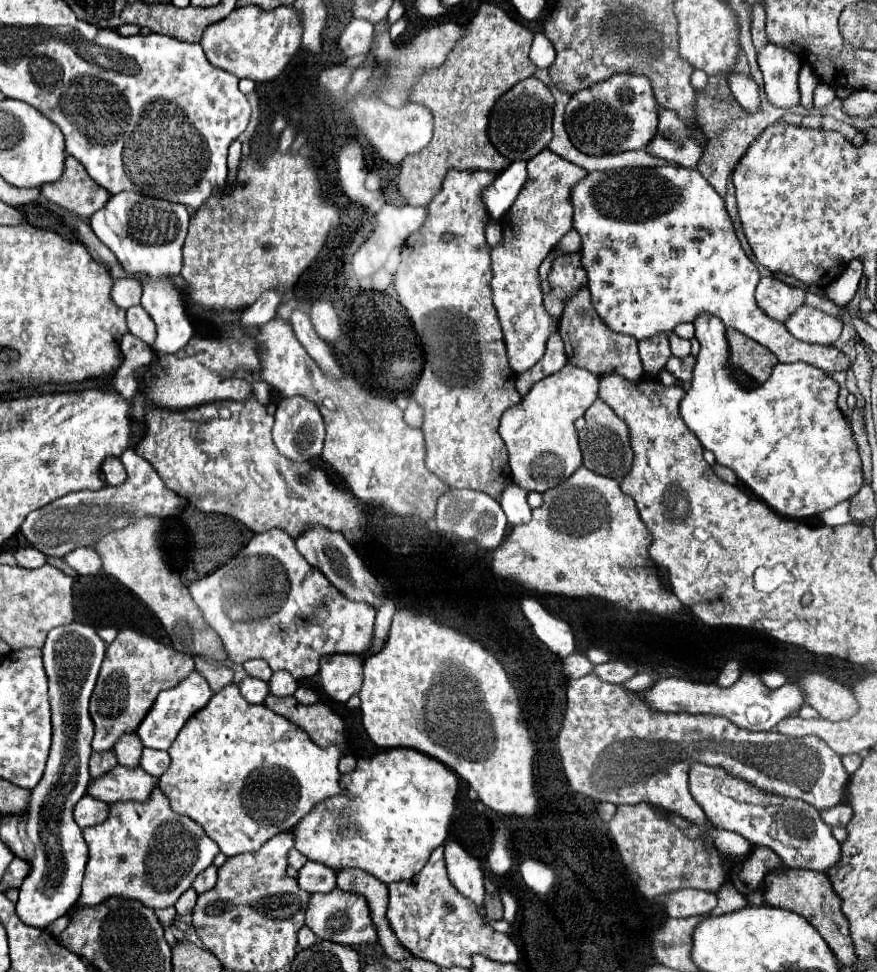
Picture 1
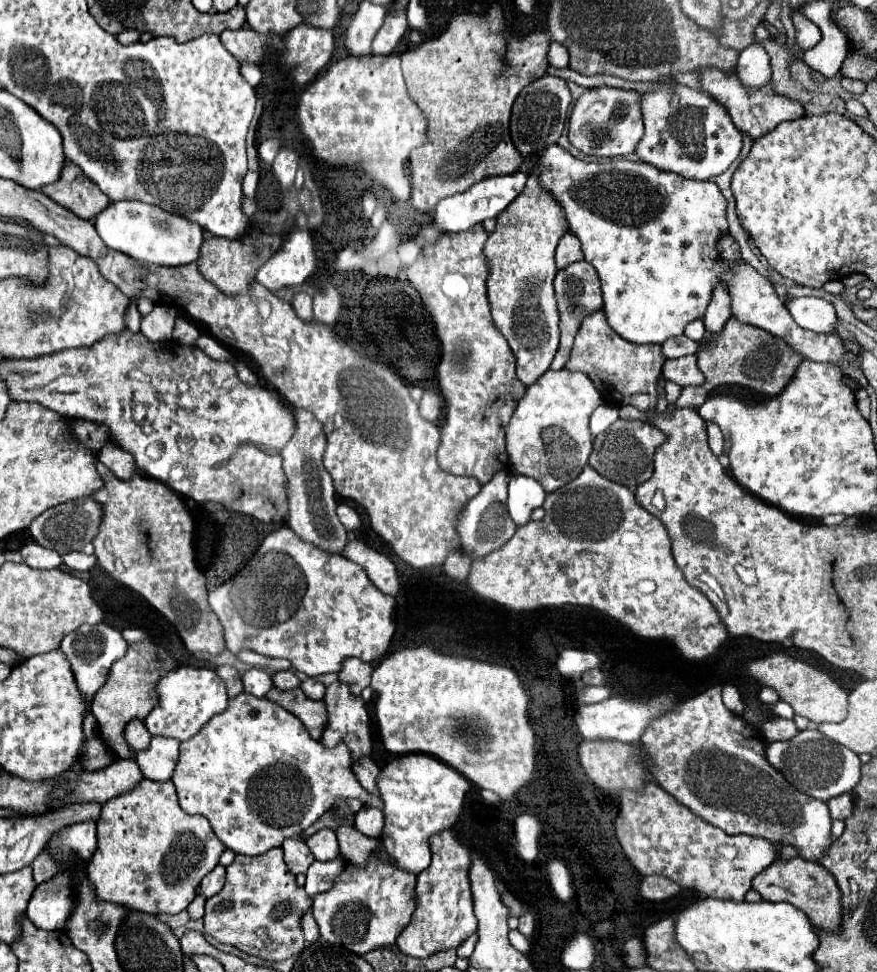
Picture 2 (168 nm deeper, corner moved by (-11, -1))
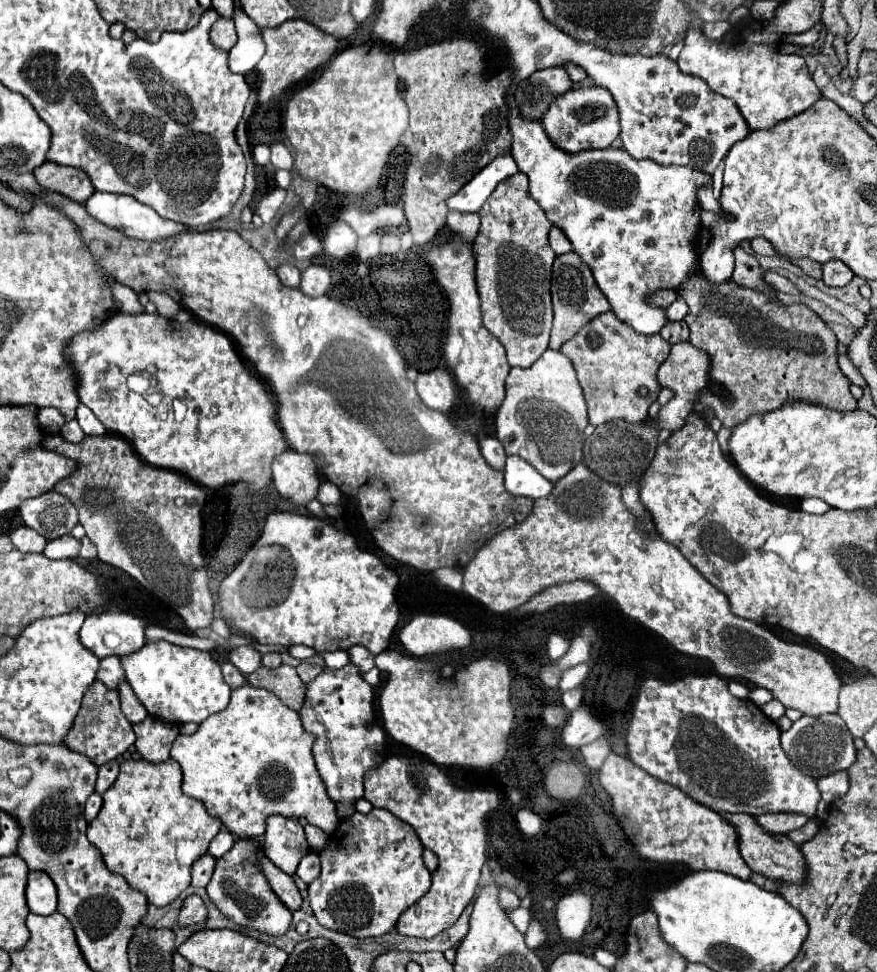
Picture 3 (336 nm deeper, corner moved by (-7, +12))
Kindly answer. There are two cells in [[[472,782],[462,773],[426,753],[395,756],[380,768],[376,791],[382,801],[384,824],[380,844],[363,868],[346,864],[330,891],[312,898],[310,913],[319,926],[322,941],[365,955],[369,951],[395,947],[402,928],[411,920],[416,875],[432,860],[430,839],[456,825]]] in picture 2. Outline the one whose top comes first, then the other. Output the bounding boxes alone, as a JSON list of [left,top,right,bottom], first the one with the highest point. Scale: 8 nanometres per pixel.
[[372,753,472,875],[310,856,416,955]]

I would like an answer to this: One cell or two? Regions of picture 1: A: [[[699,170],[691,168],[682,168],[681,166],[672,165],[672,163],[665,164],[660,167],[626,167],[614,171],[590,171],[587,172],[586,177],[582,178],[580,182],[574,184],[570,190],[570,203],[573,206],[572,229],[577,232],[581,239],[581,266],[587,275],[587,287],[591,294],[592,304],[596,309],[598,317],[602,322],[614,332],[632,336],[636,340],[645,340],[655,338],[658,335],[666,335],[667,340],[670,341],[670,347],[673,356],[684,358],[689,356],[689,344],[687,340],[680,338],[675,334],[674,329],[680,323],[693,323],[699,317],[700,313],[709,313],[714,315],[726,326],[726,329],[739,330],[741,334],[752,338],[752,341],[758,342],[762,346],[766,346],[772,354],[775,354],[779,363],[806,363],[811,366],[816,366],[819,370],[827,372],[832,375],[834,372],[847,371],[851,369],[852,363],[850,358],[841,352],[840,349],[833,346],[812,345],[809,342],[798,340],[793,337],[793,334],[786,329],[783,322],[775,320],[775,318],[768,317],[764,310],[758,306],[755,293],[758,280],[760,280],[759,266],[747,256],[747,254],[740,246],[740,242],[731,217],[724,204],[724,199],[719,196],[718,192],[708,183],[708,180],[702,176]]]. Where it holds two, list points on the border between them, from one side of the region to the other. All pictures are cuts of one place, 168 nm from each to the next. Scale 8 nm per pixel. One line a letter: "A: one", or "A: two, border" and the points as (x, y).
A: one

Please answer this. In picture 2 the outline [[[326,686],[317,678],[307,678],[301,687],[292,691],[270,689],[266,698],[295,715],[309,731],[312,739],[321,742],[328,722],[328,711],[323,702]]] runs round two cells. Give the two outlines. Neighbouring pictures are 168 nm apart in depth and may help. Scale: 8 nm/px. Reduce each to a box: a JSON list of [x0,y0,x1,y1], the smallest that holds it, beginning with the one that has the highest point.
[[300,678,326,701],[266,686,328,742]]

